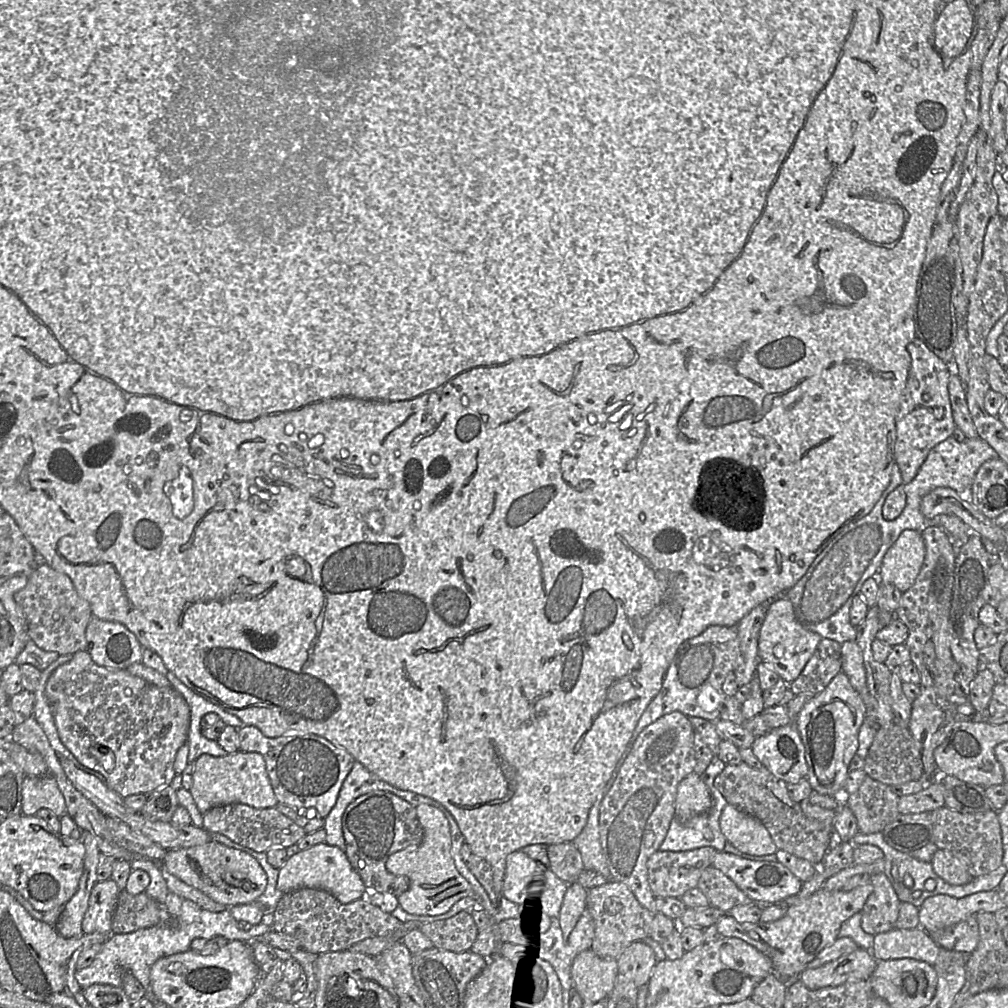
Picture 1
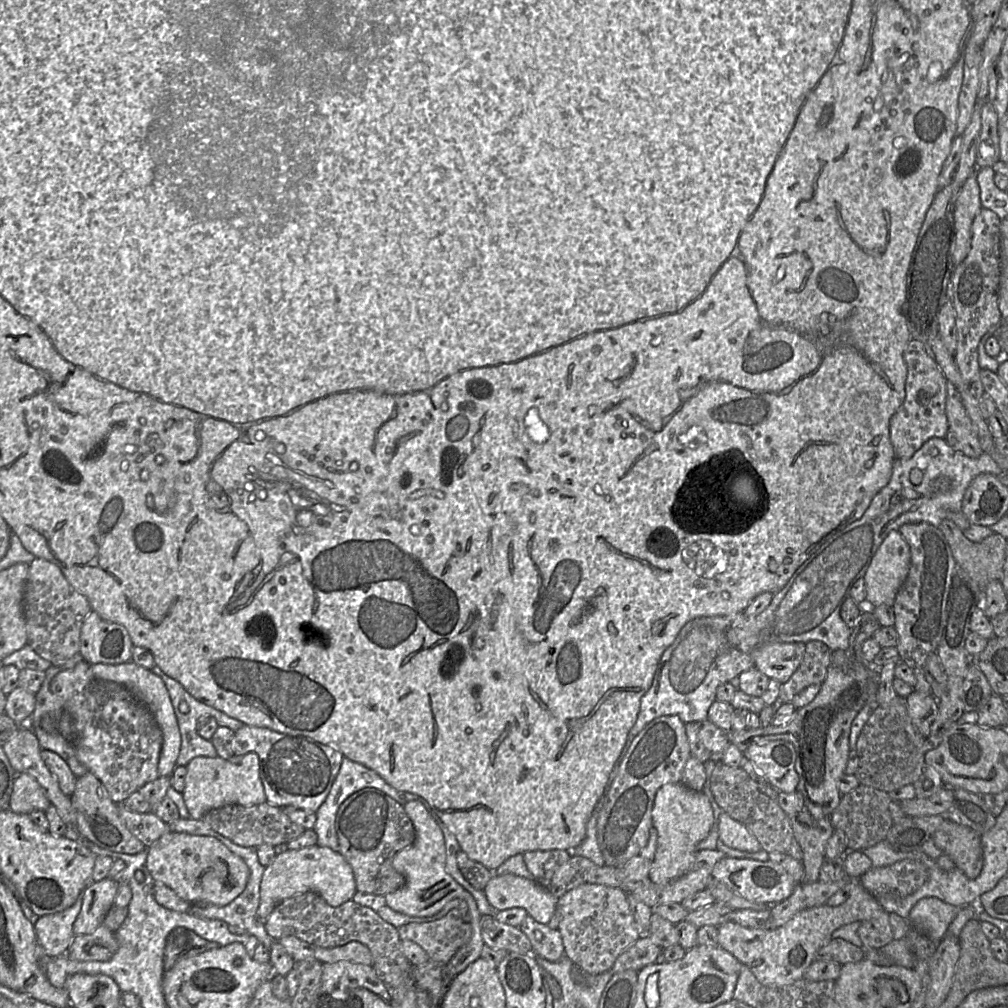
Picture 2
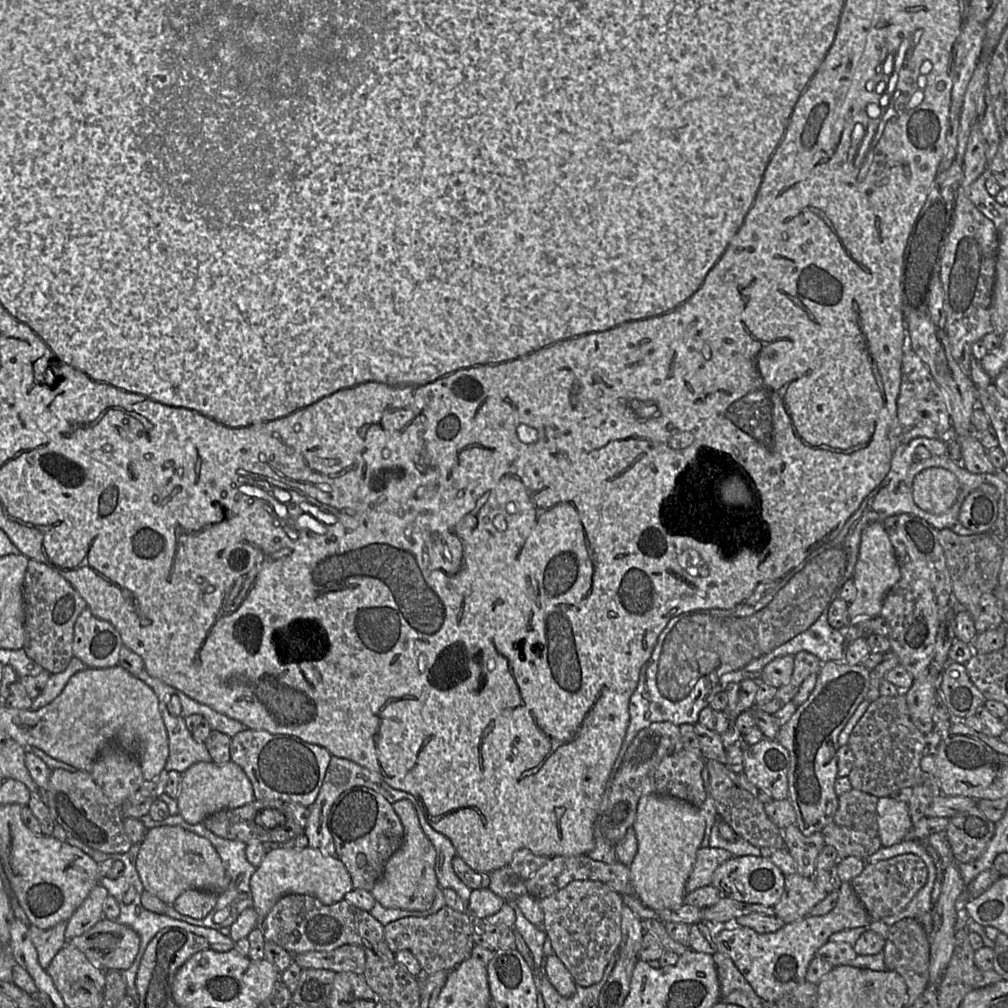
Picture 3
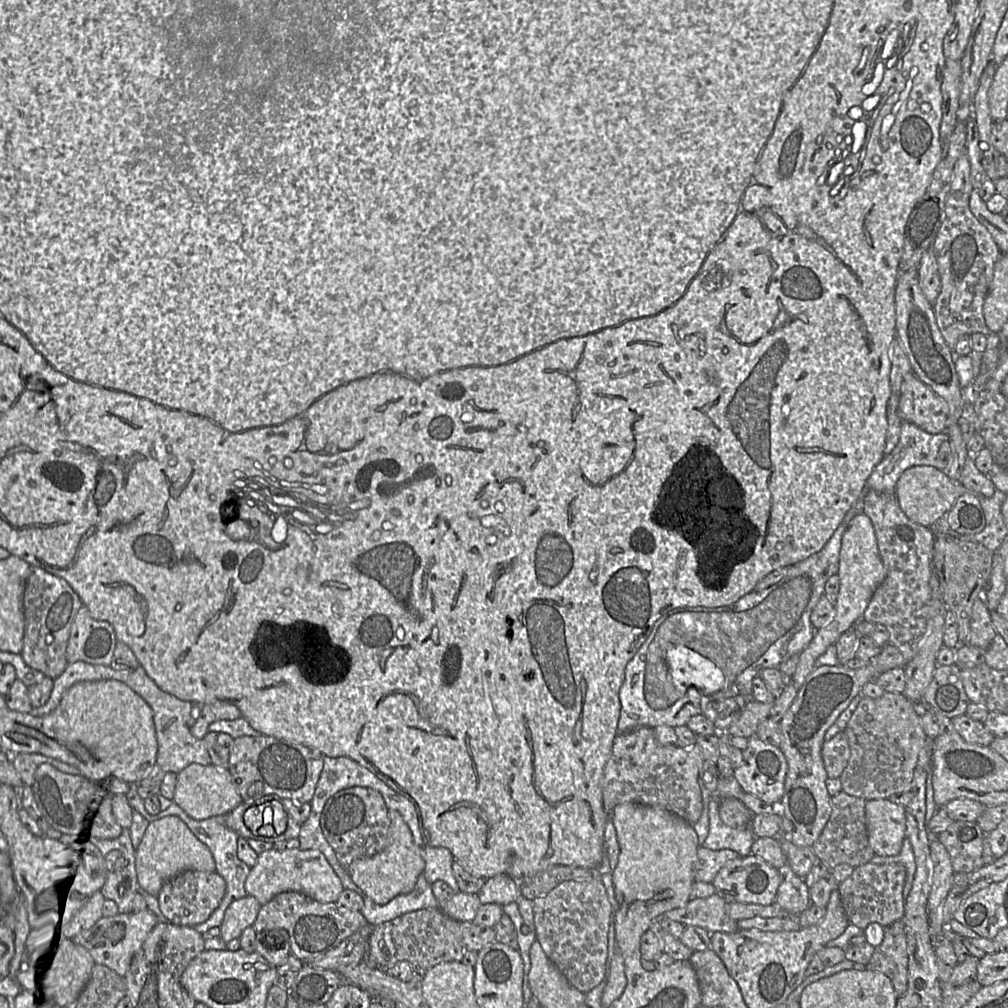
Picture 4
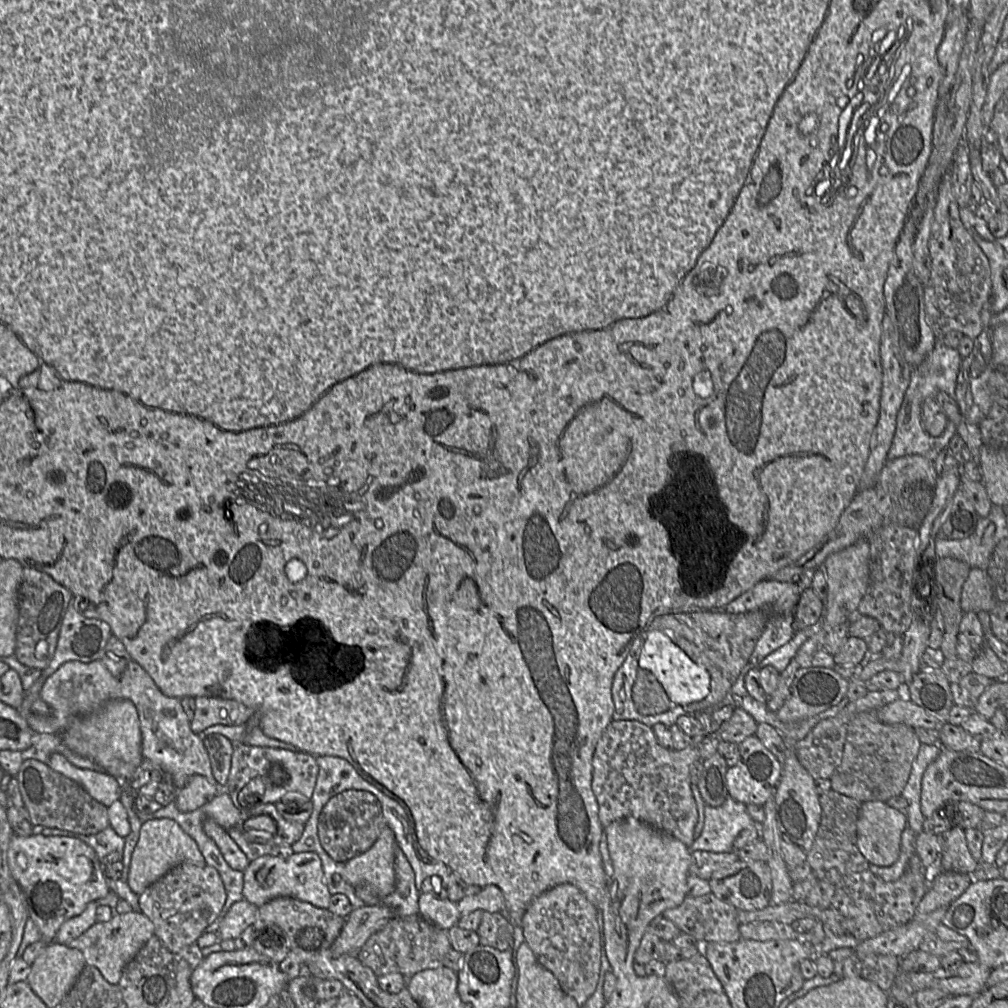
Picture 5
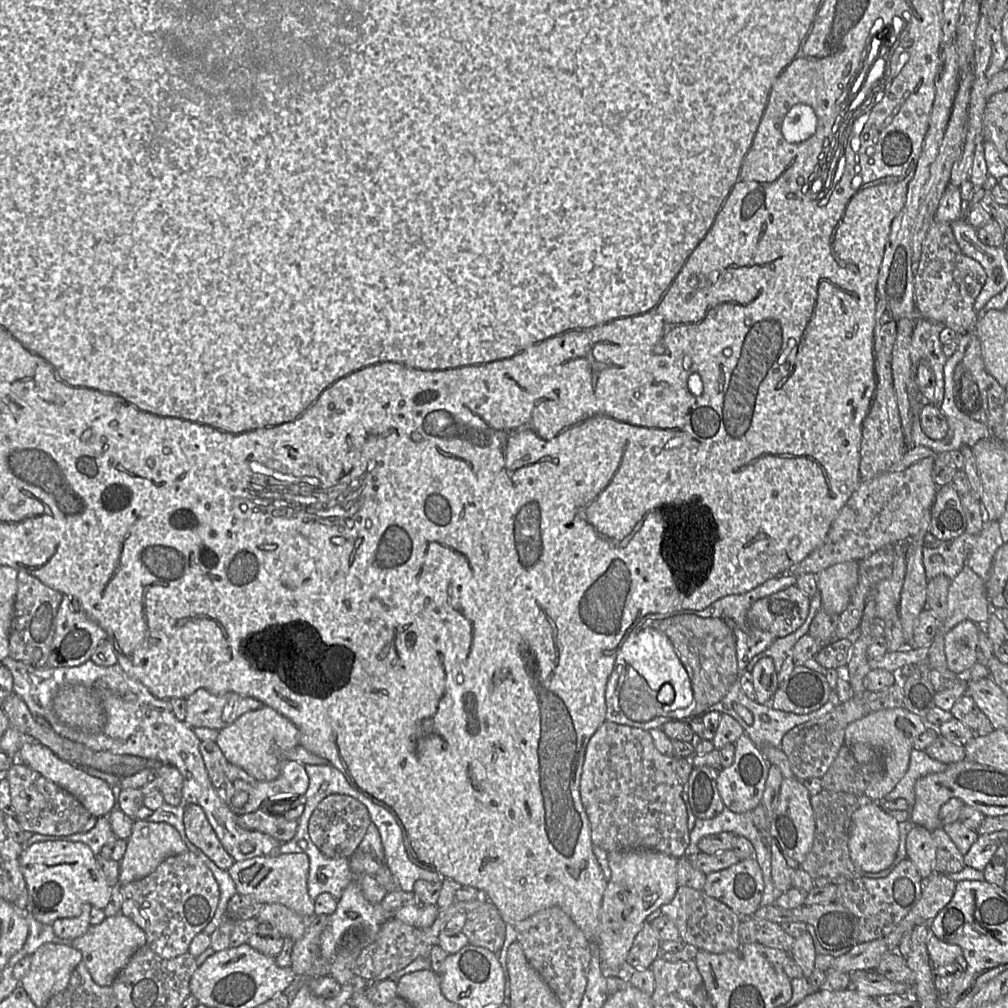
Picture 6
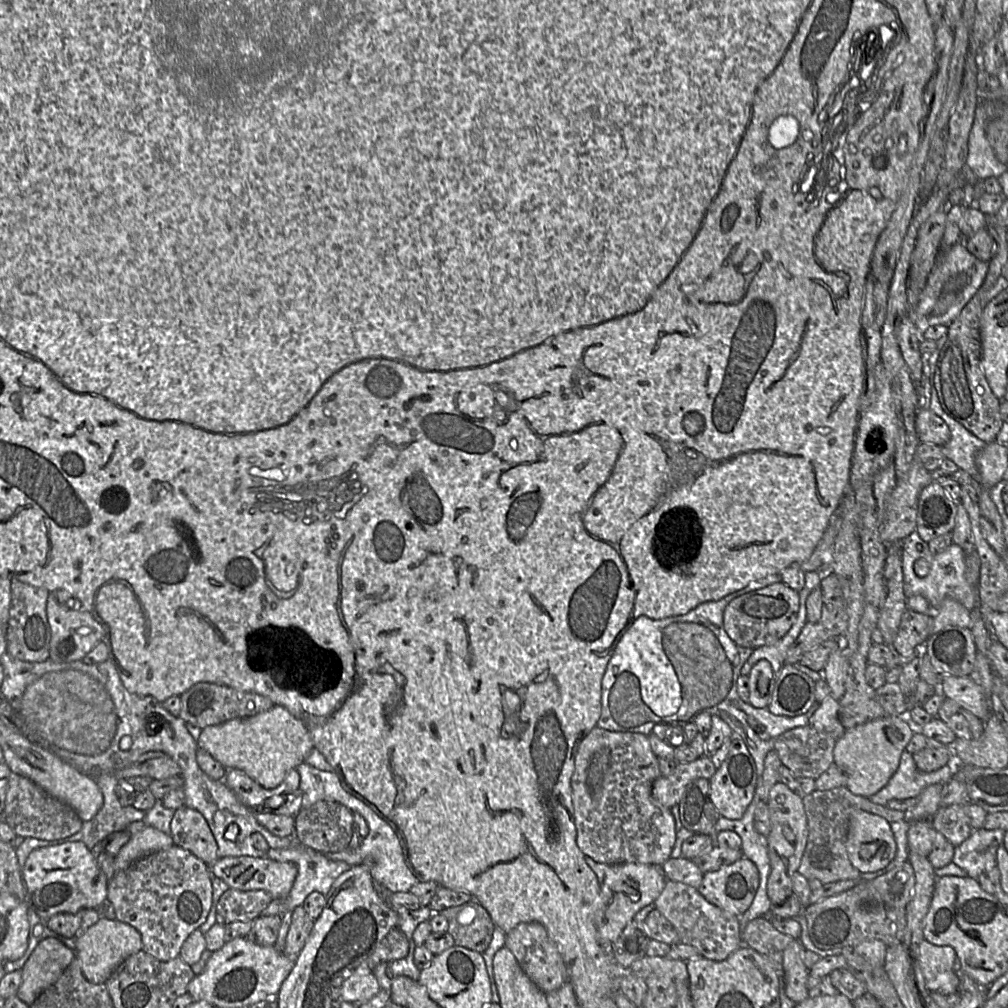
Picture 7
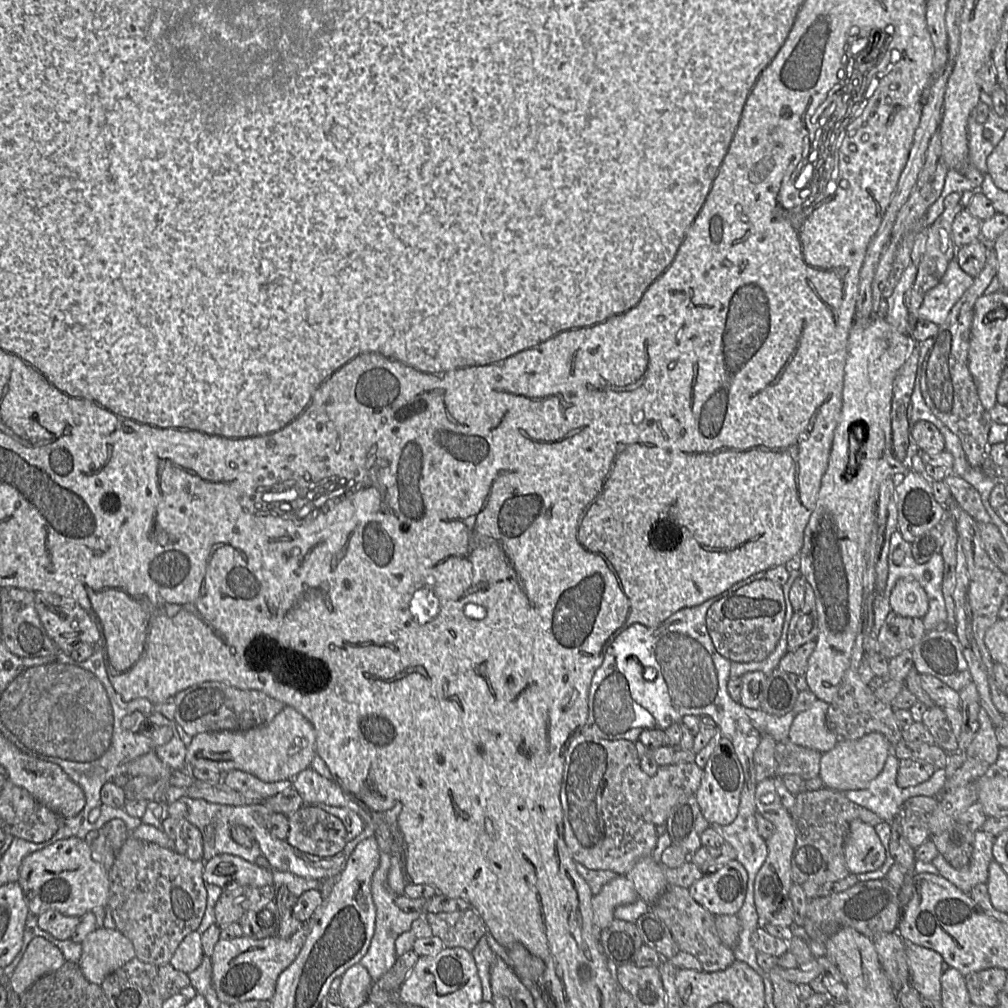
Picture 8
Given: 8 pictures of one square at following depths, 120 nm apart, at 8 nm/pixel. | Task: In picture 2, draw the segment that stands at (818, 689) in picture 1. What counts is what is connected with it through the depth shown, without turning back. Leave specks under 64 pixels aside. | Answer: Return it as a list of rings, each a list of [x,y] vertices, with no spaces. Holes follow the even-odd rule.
[[[820,641],[806,643],[803,659],[787,682],[781,684],[777,702],[789,703],[802,690],[810,685],[822,685],[827,670],[832,665],[832,653]]]

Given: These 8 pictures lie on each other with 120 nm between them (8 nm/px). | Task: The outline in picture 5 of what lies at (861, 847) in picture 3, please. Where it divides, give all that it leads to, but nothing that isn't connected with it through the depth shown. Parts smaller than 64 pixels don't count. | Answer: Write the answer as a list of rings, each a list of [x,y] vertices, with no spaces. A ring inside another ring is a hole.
[[[833,790],[819,796],[819,802],[822,809],[821,821],[814,842],[806,859],[812,868],[812,873],[818,880],[823,880],[826,873],[832,868],[837,869],[843,876],[869,870],[870,863],[862,855],[857,846],[857,820],[862,802]]]

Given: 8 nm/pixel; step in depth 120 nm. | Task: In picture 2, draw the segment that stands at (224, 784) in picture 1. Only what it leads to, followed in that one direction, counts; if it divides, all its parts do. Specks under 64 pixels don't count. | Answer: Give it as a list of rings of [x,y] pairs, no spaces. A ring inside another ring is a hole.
[[[256,753],[233,755],[230,759],[198,756],[188,763],[186,769],[182,794],[191,819],[201,820],[208,811],[227,805],[253,806],[266,802]]]

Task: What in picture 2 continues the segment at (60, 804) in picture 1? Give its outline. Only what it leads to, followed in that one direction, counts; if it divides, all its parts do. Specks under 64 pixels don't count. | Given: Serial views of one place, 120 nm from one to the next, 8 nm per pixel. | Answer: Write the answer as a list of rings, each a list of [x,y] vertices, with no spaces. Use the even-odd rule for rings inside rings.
[[[21,773],[13,783],[9,810],[14,813],[29,814],[33,811],[46,811],[51,802],[38,781],[29,774]]]

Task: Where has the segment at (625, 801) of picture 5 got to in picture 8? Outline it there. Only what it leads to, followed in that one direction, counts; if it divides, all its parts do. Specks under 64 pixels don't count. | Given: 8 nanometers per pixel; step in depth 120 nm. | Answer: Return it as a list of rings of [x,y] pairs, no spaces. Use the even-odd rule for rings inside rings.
[[[578,733],[567,745],[560,790],[564,841],[574,861],[588,869],[611,870],[617,875],[624,875],[641,859],[652,857],[659,837],[658,828],[632,812],[621,790],[622,774],[633,765],[639,765],[639,756],[635,742],[629,740],[611,741]]]

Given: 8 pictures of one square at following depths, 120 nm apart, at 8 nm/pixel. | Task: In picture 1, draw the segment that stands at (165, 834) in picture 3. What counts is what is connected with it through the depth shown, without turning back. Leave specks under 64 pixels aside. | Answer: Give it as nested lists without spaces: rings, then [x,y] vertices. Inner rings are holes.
[[[213,840],[199,846],[167,850],[161,863],[170,874],[227,907],[252,903],[267,886],[267,875],[254,857]]]

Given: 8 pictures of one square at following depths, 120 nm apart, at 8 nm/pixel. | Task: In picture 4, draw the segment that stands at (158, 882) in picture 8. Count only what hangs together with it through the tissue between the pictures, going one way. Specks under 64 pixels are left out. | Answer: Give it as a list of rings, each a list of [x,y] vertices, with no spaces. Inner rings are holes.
[[[187,870],[167,881],[156,898],[161,913],[169,923],[194,927],[210,917],[221,903],[225,891],[226,883],[216,871]]]

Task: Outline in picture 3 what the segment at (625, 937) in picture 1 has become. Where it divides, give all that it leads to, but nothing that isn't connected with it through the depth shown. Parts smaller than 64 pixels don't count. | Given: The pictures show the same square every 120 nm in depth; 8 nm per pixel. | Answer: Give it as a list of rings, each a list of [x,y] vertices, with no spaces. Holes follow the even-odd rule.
[[[573,880],[554,894],[540,899],[539,904],[544,913],[543,930],[550,940],[554,954],[568,969],[575,984],[589,987],[598,983],[621,943],[621,912],[624,907],[622,896],[600,881]]]

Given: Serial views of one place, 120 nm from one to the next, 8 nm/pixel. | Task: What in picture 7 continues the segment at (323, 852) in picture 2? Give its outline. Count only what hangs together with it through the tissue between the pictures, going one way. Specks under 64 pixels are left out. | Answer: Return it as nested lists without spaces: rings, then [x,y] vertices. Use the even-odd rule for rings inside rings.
[[[226,856],[208,866],[230,888],[265,890],[273,899],[288,896],[298,872],[292,862],[278,862],[267,857]]]

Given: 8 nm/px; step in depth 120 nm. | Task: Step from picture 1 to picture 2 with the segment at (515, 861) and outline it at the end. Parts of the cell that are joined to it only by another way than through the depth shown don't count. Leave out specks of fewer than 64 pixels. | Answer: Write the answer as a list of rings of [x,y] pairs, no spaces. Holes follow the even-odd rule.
[[[494,874],[483,892],[496,910],[524,908],[528,915],[541,924],[548,925],[557,908],[558,898],[539,881],[513,874]]]

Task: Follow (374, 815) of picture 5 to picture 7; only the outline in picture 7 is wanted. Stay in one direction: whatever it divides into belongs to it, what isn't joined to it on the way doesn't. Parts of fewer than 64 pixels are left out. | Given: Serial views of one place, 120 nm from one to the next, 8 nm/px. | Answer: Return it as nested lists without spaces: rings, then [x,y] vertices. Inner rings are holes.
[[[321,800],[295,816],[295,838],[322,854],[348,848],[353,835],[353,812],[346,806]]]

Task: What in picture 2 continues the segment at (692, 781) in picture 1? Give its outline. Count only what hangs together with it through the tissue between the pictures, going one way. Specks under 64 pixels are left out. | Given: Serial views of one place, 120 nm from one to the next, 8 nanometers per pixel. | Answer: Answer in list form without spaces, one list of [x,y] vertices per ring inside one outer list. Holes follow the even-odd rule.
[[[680,782],[668,783],[659,788],[652,810],[657,843],[649,871],[650,880],[665,885],[685,874],[695,860],[697,845],[708,836],[713,822],[711,802],[702,791],[691,790]]]

